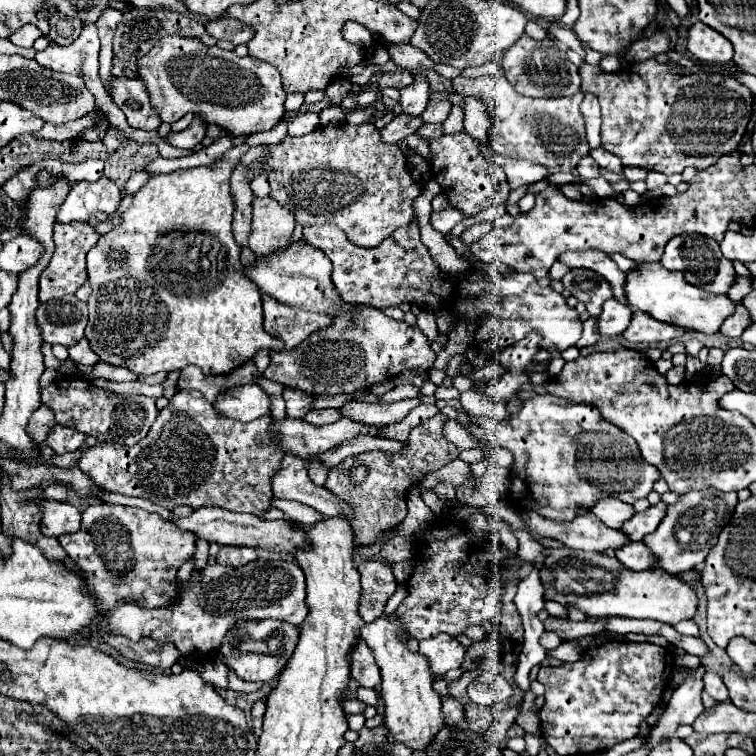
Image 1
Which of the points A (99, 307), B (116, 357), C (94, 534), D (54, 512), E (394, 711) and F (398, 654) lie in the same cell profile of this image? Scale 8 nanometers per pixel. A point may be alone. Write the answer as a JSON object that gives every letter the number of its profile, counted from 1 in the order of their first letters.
{"A":1,"B":1,"C":2,"D":3,"E":4,"F":4}

